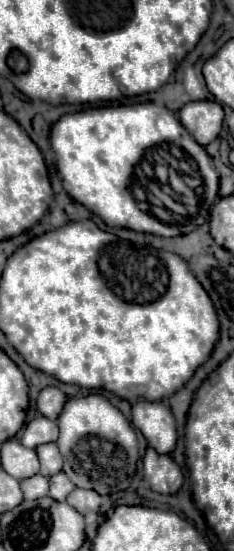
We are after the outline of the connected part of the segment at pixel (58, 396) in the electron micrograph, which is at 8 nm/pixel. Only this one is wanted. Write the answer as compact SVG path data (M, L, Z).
M48 386L38 396L38 412L50 420L56 420L66 402L66 394L56 386Z

